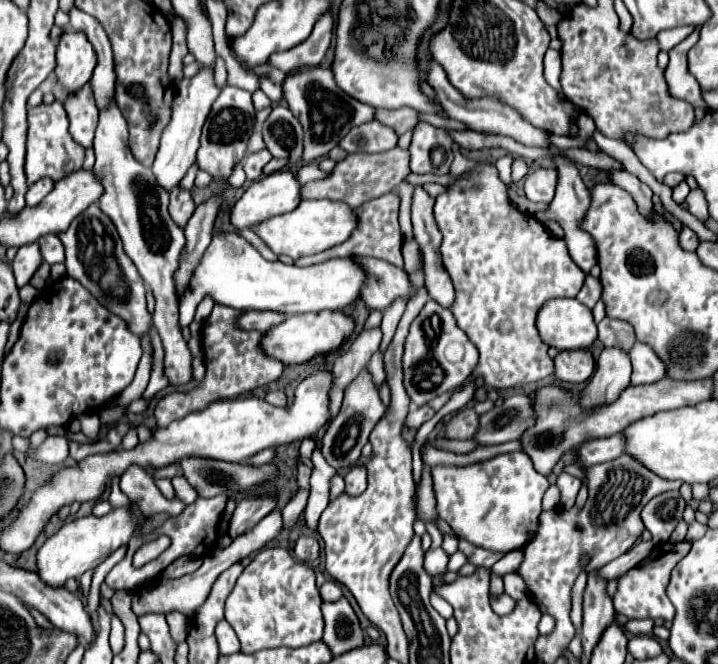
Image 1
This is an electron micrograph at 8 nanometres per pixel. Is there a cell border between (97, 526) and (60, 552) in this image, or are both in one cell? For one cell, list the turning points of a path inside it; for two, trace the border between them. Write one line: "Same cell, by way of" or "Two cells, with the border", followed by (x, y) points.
Same cell, by way of (85, 546)

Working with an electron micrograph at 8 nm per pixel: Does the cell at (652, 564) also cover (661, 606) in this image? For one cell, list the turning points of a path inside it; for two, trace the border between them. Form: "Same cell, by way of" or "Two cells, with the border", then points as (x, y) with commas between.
Same cell, by way of (643, 579), (649, 600)

